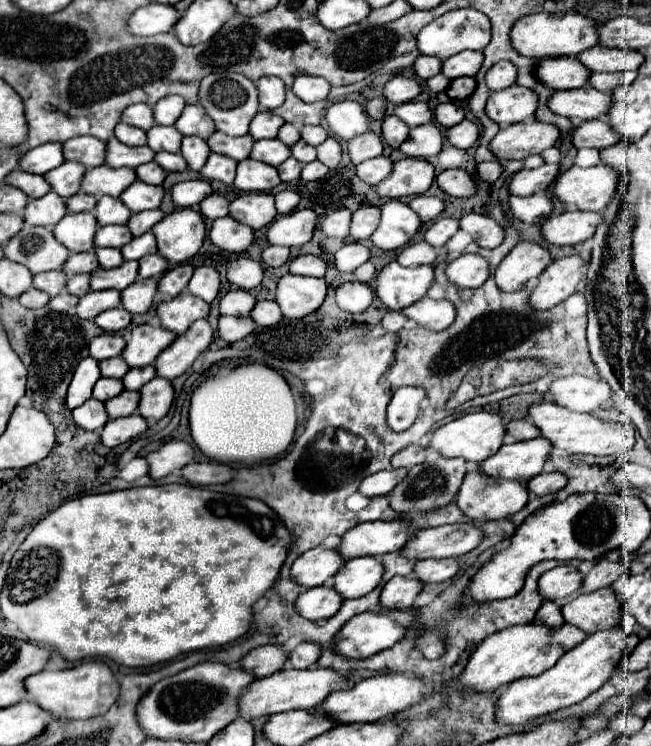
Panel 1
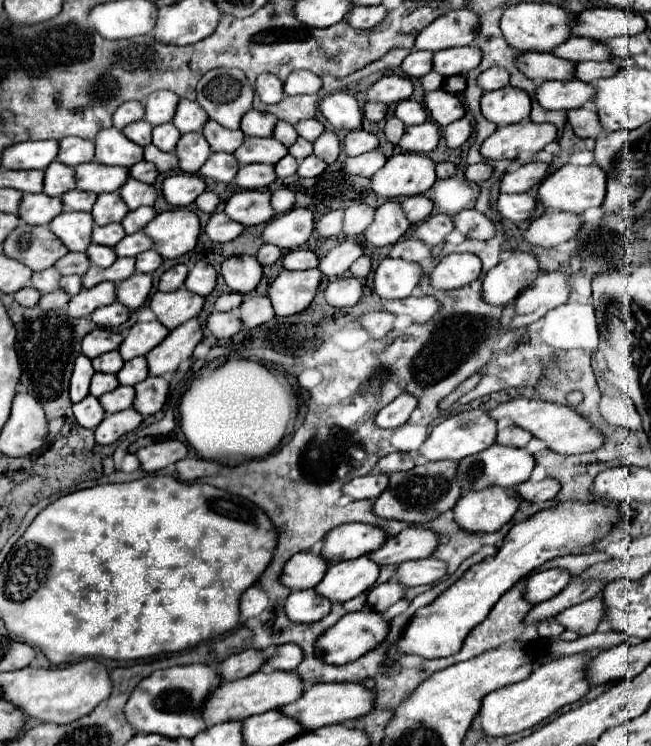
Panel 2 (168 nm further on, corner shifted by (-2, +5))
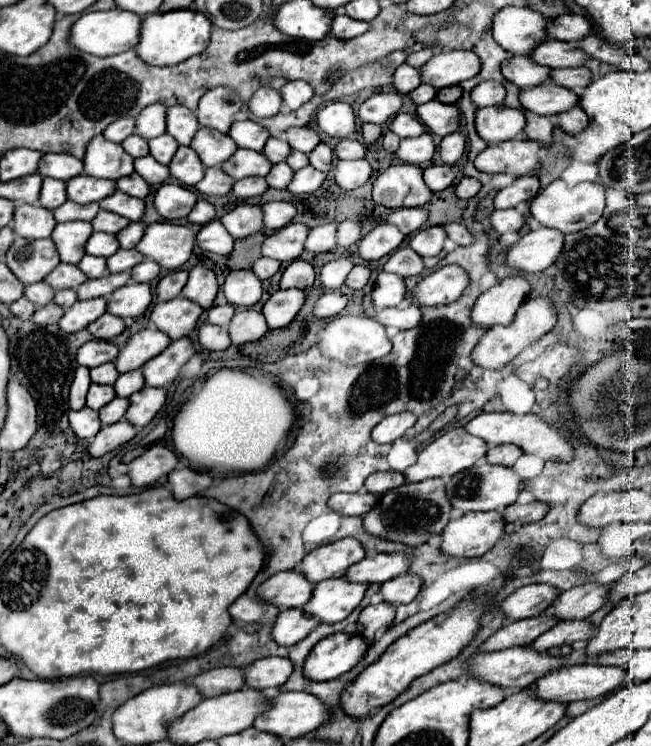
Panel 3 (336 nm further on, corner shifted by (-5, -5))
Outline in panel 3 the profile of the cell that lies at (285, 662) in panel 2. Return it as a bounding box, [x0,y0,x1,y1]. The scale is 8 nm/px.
[244,657,292,691]

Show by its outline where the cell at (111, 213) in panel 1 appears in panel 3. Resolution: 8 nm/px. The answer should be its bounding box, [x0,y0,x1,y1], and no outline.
[92,211,130,235]

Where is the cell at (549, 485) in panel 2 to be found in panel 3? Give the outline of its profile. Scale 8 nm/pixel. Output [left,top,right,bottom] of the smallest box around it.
[502,501,548,523]

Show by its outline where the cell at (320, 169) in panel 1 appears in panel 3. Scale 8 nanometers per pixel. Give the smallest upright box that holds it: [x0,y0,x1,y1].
[288,165,326,195]

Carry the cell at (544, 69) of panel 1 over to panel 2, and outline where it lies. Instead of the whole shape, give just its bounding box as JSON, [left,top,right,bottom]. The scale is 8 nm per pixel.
[517,53,573,81]

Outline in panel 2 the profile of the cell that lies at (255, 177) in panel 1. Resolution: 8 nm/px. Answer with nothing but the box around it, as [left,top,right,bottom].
[235,163,277,189]

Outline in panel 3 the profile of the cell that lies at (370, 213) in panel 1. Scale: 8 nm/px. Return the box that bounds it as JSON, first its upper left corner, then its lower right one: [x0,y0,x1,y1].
[336,221,360,247]

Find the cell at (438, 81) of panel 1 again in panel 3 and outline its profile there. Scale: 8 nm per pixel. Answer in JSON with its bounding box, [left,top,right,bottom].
[410,83,436,105]

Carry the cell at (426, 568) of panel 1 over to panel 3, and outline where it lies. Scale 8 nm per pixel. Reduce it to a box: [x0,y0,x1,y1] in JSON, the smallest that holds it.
[380,573,422,607]

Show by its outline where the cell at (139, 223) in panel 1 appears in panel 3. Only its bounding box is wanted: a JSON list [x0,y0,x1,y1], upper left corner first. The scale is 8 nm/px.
[116,221,144,249]

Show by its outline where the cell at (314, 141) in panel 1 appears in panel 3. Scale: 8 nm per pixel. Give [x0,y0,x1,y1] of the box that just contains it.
[284,127,320,153]

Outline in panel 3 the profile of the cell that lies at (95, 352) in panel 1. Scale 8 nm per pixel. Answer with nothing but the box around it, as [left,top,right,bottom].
[76,339,118,369]

